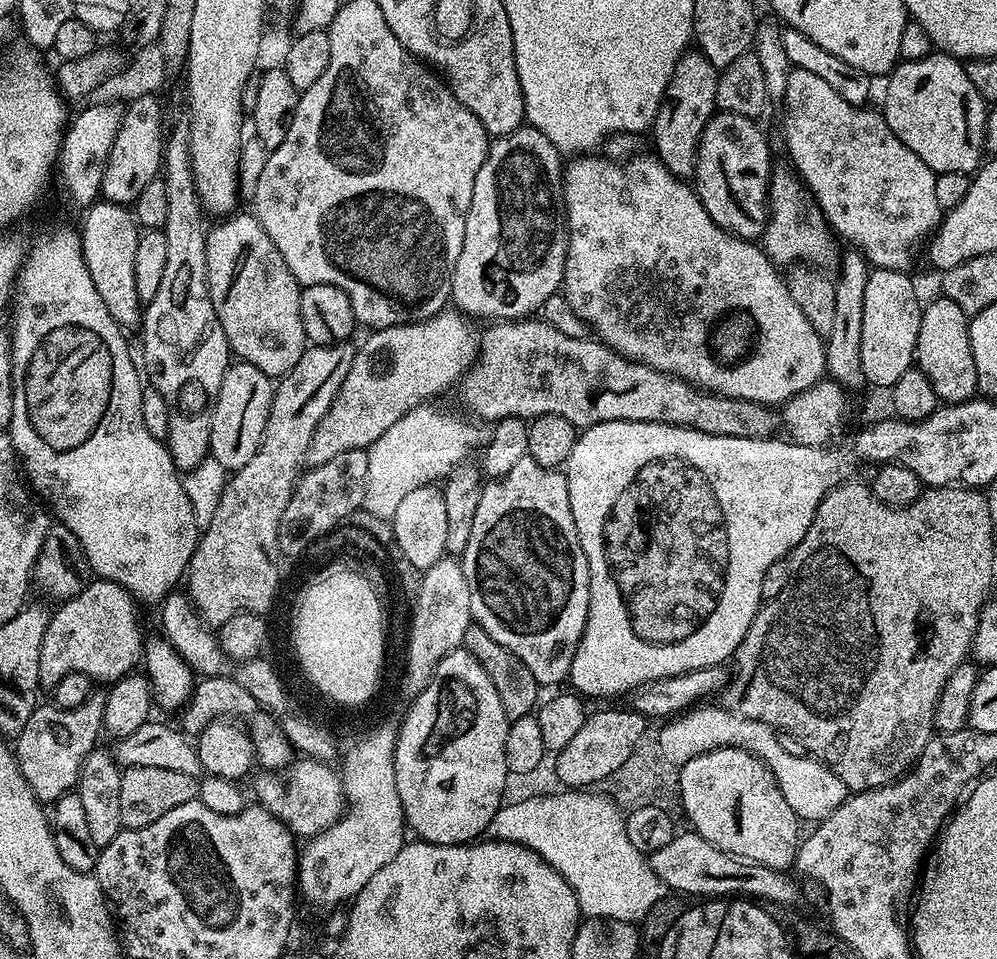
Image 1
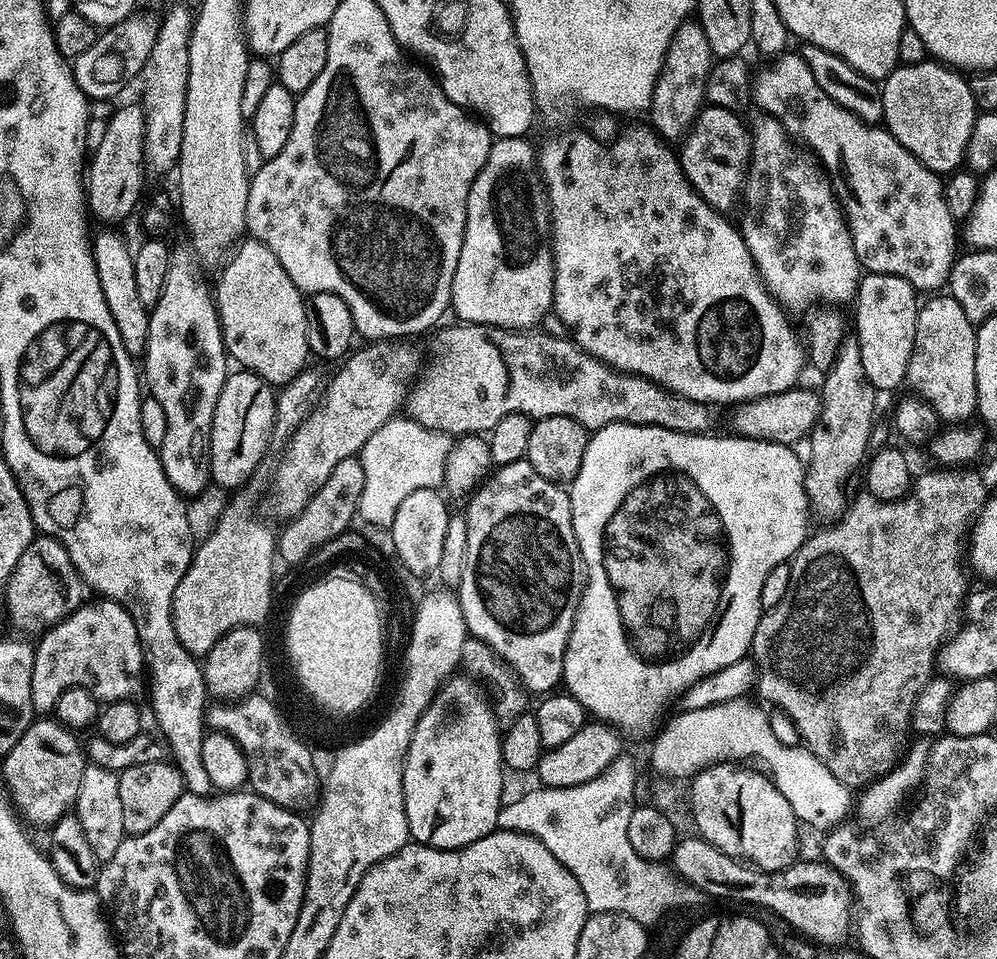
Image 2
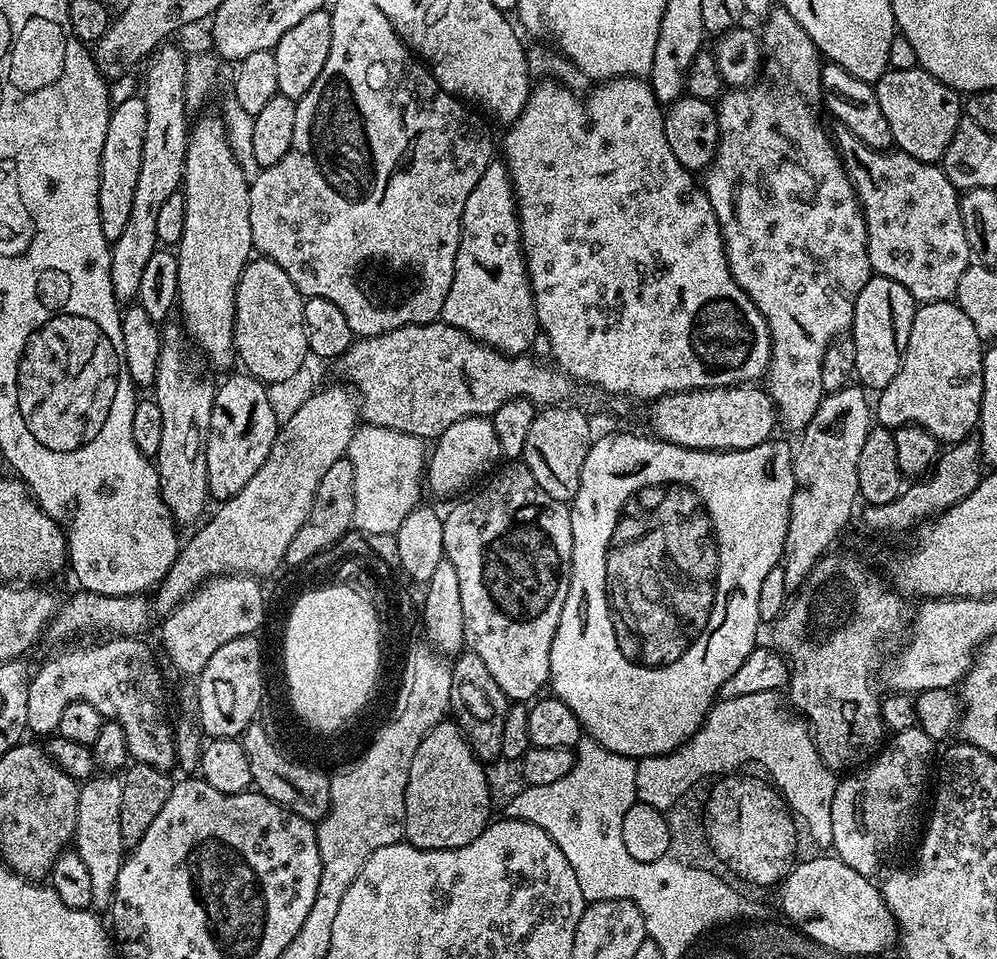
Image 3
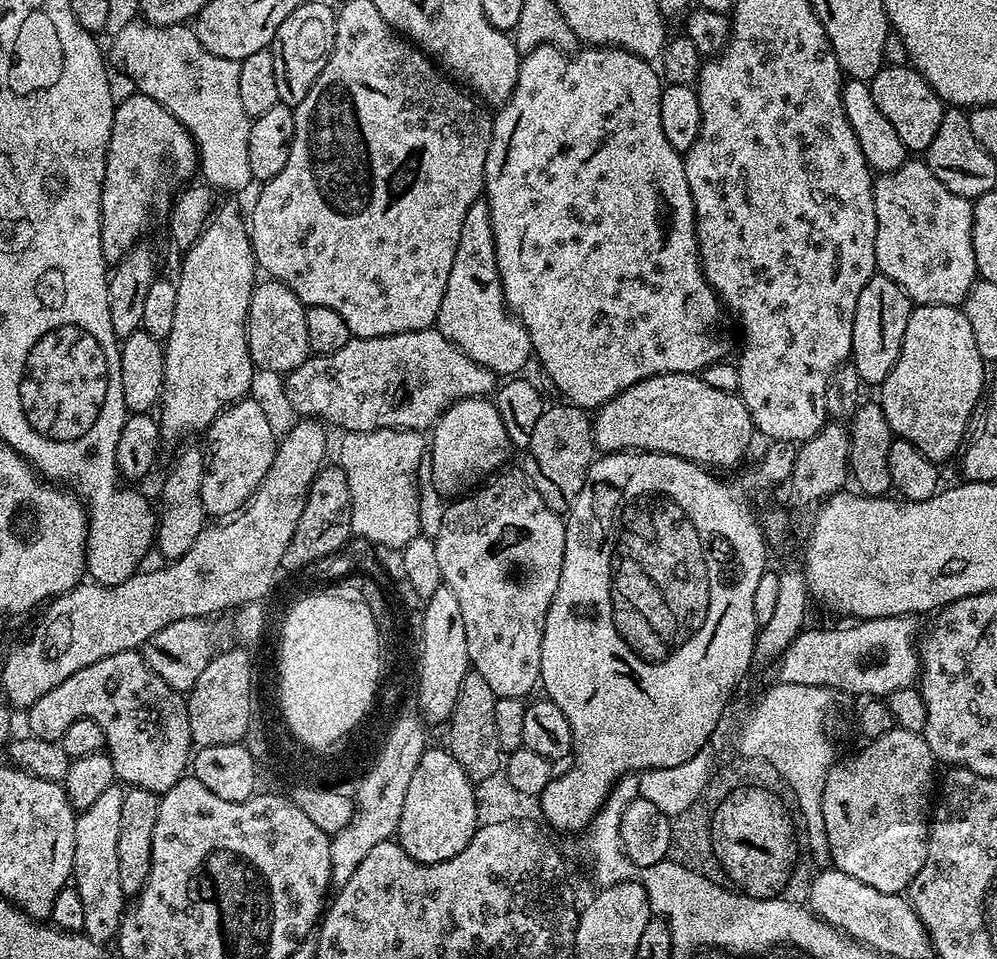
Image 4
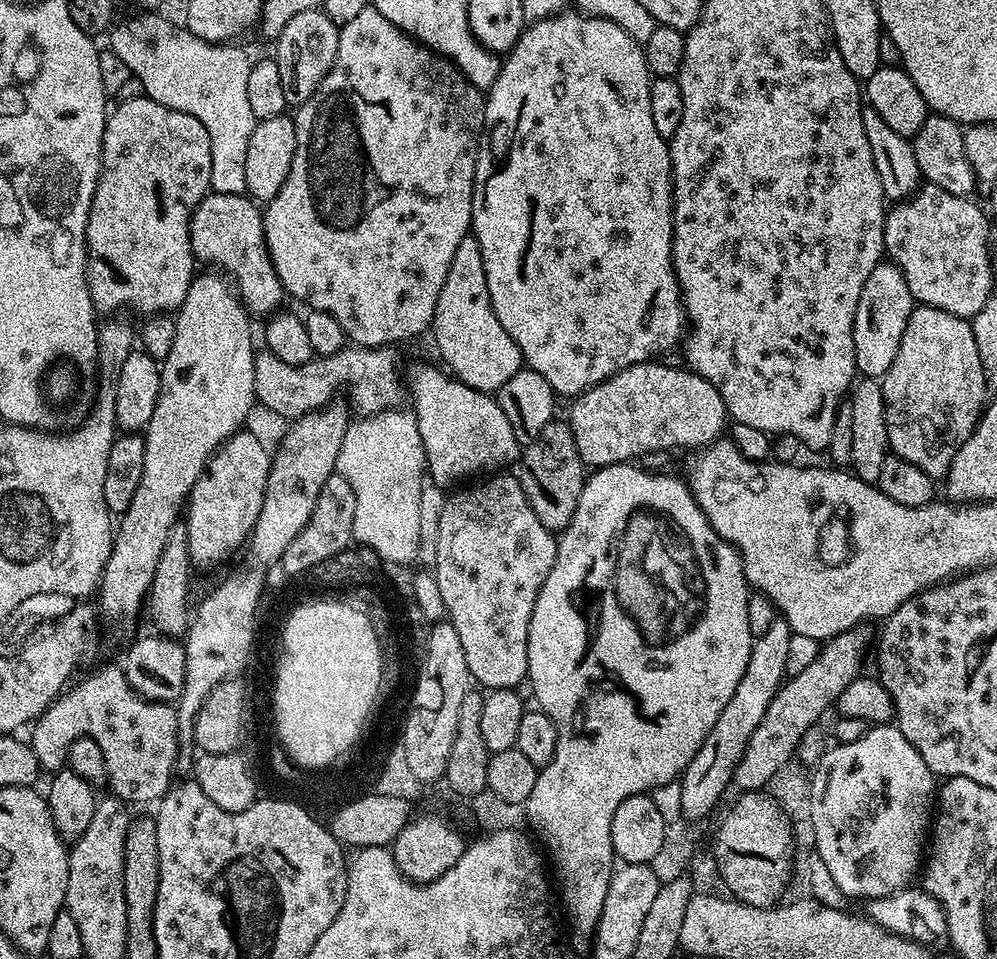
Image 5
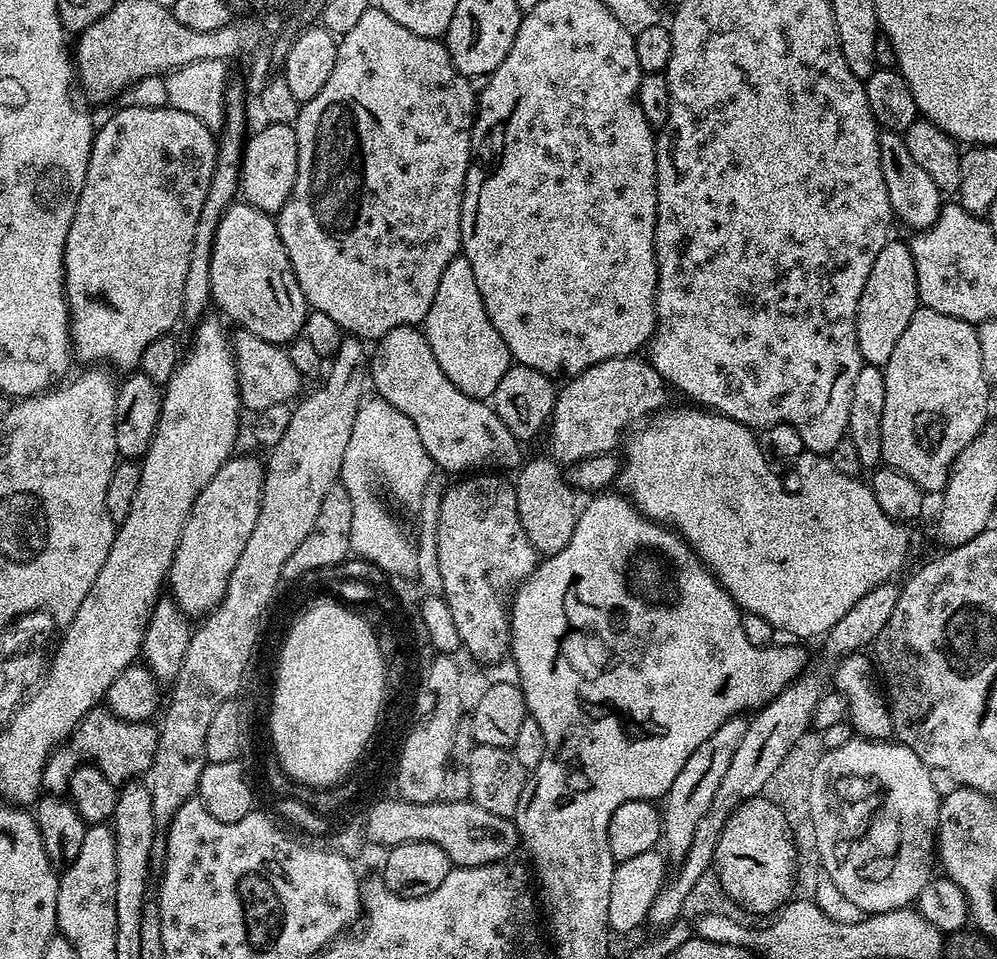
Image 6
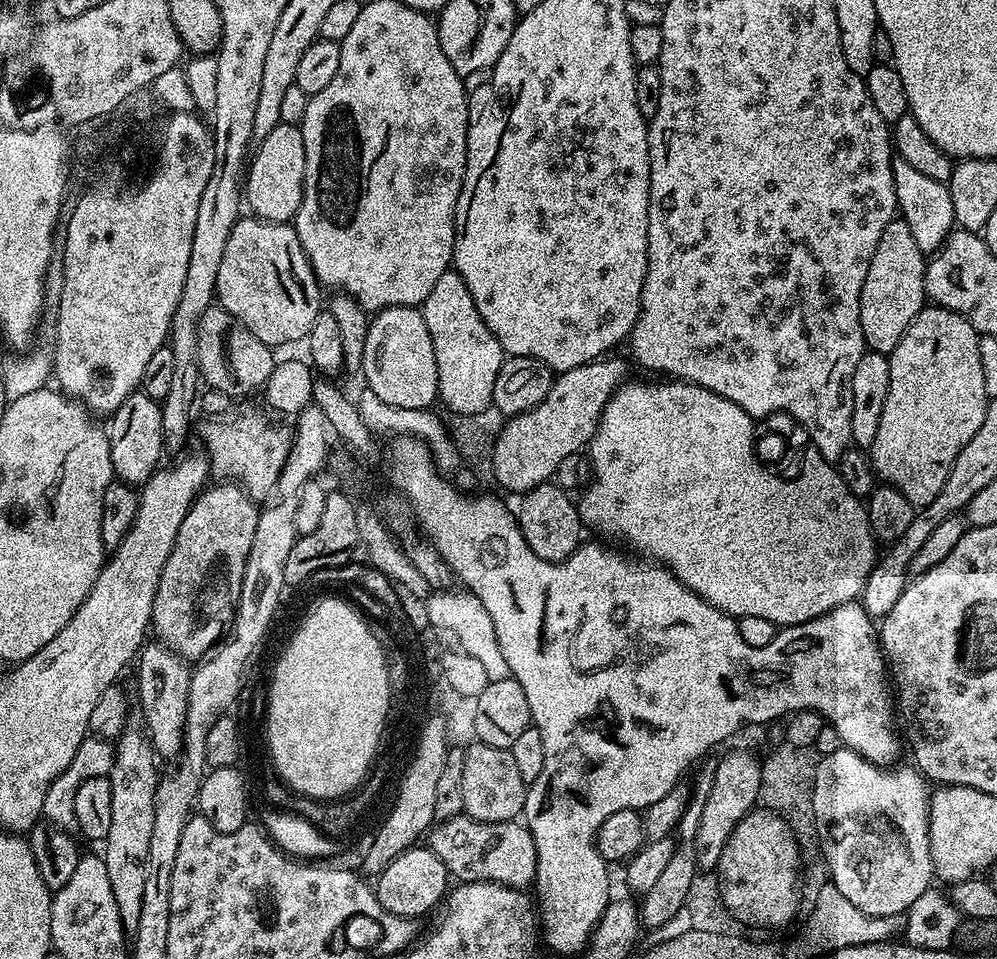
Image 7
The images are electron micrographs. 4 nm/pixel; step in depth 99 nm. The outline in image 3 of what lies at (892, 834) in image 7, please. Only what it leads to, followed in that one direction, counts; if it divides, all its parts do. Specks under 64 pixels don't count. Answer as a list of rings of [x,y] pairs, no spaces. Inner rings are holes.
[[[919,726],[902,730],[895,733],[867,764],[845,775],[837,783],[834,802],[830,802],[830,823],[834,829],[832,848],[835,855],[839,856],[842,862],[846,862],[846,866],[850,866],[850,870],[858,870],[858,874],[869,878],[875,877],[874,874],[883,866],[884,859],[907,838],[908,831],[916,820],[916,807],[924,796],[924,783],[927,780],[929,783],[930,773],[934,768],[936,748],[938,752],[937,741],[932,740],[930,734],[923,732]]]

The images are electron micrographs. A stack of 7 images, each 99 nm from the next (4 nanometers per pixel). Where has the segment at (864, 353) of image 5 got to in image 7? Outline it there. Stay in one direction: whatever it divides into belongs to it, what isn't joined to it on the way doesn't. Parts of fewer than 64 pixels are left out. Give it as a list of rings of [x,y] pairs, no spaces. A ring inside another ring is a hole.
[[[903,218],[891,220],[878,238],[878,250],[870,258],[870,270],[866,270],[866,282],[862,282],[860,295],[860,325],[864,343],[873,352],[891,354],[894,346],[902,342],[902,334],[914,322],[914,318],[926,307],[924,295],[924,270],[926,253],[918,250],[914,233]]]

